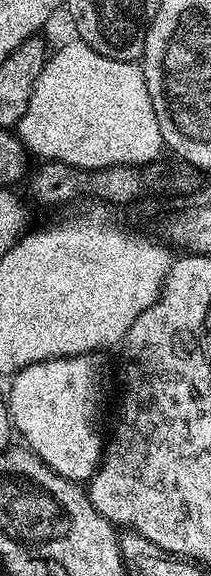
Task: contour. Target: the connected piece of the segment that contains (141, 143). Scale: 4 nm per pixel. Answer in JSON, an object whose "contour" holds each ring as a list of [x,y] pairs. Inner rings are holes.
{"contour":[[[73,41],[66,43],[58,52],[51,54],[46,60],[46,66],[42,68],[40,77],[34,82],[32,97],[28,101],[28,109],[24,117],[19,121],[16,134],[26,146],[27,152],[31,156],[39,155],[37,158],[42,161],[50,160],[66,163],[69,167],[80,167],[84,171],[98,171],[101,167],[141,167],[150,165],[163,154],[164,147],[156,147],[154,151],[154,126],[156,121],[156,109],[152,109],[152,97],[148,97],[148,85],[144,81],[144,73],[137,62],[125,63],[104,57],[96,53],[87,43]]]}

